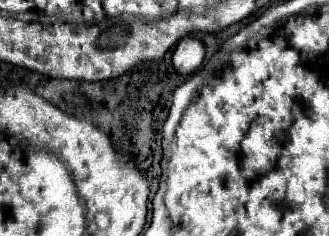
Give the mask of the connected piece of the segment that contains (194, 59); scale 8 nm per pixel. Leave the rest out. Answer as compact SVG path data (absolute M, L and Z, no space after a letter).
M183 38L173 52L173 66L179 74L193 74L205 58L205 44L195 38Z

